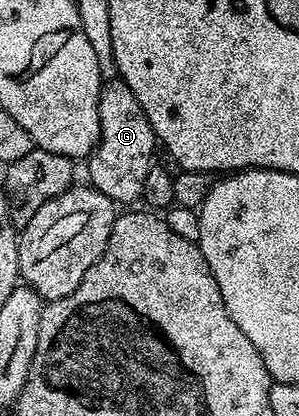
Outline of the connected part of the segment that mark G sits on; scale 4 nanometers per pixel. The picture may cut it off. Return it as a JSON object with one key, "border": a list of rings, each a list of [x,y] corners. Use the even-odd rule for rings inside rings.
{"border":[[[120,77],[102,82],[99,129],[101,139],[97,143],[96,152],[87,159],[88,182],[99,193],[113,200],[114,204],[136,204],[133,202],[141,199],[143,181],[147,181],[147,173],[155,163],[153,150],[158,150],[159,144],[157,134],[151,129],[151,121],[147,121],[147,113],[143,113],[143,105],[135,101],[135,93],[131,93],[131,89]]]}

